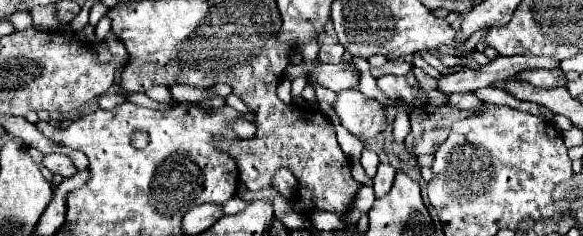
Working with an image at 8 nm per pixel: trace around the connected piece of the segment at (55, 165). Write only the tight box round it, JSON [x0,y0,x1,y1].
[43,153,77,177]

